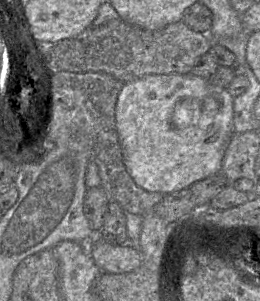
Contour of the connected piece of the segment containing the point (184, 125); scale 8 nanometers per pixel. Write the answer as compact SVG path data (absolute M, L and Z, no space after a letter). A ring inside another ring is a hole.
M186 74L147 75L124 83L115 107L115 122L123 162L135 184L148 192L171 194L220 172L233 127L234 97L226 88Z

